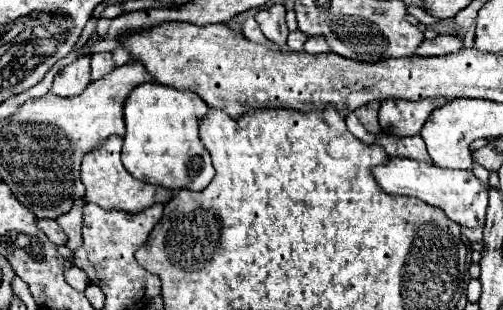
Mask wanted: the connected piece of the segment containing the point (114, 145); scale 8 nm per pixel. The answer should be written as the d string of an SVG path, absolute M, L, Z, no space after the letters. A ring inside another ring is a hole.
M110 137L108 141L104 141L104 145L100 145L98 149L92 149L92 153L88 153L88 157L84 157L84 161L82 161L82 183L86 187L84 199L88 203L96 203L104 209L120 209L120 211L128 211L128 213L138 213L156 203L168 203L172 199L172 191L158 187L158 185L144 183L144 181L132 177L124 169L122 161L120 161L120 147L122 147L122 139Z

